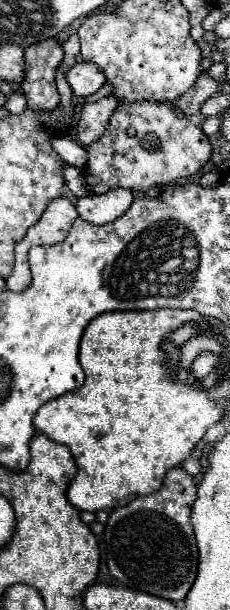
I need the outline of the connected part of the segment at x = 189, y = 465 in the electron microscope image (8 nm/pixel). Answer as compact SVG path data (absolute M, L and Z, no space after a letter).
M196 448L194 449L190 457L186 459L182 464L182 467L193 477L201 471L201 456L202 450L200 448Z

